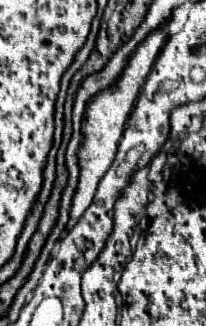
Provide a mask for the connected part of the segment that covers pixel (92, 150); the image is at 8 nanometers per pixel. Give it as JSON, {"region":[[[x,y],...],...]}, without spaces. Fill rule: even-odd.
{"region":[[[165,26],[159,30],[159,32],[153,32],[143,44],[137,46],[135,54],[129,58],[129,64],[117,84],[117,88],[113,90],[105,90],[101,94],[97,94],[89,104],[87,104],[87,110],[85,110],[85,122],[83,122],[83,146],[79,150],[79,162],[81,162],[81,178],[79,178],[79,188],[77,188],[77,194],[73,196],[73,206],[71,206],[71,220],[67,224],[67,228],[71,228],[79,216],[87,210],[87,206],[93,202],[93,194],[97,190],[97,184],[99,180],[103,178],[103,174],[109,170],[109,166],[113,164],[113,158],[117,154],[117,146],[121,142],[121,136],[123,136],[123,130],[125,130],[125,122],[135,106],[135,100],[147,80],[147,74],[151,72],[151,66],[161,50],[165,42]]]}

